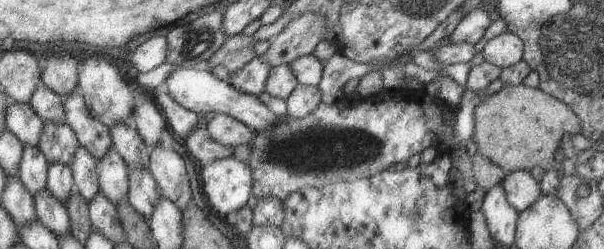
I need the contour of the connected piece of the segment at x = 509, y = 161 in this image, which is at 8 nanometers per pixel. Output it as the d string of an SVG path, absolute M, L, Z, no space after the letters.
M504 84L495 94L489 94L473 110L473 132L471 138L478 152L499 166L505 174L514 171L530 171L534 167L543 170L558 166L554 157L563 134L572 137L579 133L579 118L559 99L545 94L539 87L521 84Z

